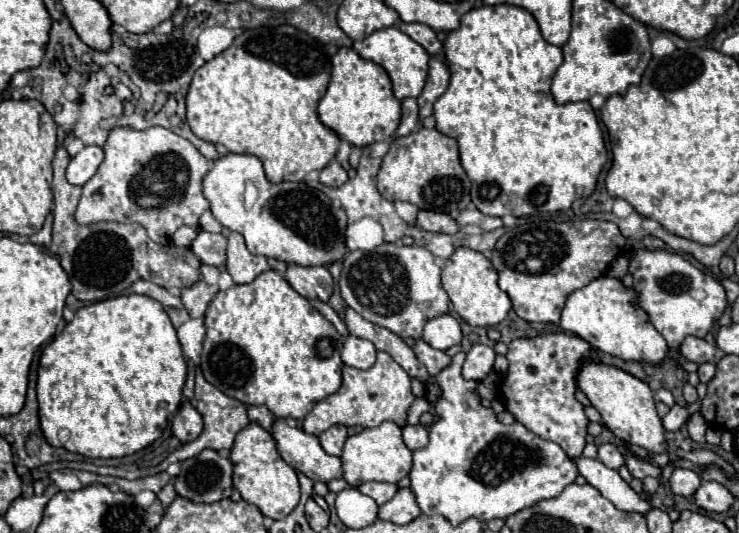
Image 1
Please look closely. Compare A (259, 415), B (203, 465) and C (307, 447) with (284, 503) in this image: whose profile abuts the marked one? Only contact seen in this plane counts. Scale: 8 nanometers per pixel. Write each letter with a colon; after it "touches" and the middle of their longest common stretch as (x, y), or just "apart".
A: touches (260, 426)
B: touches (232, 472)
C: touches (280, 454)

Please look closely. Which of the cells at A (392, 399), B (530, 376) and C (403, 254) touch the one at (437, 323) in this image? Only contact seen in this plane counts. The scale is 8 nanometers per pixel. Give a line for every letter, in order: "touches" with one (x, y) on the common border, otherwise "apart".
A: apart
B: apart
C: touches (431, 318)

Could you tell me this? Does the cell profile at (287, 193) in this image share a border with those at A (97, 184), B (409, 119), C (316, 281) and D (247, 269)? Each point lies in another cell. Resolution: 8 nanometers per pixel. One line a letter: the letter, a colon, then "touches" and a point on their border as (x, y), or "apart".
A: touches (202, 187)
B: apart
C: touches (307, 266)
D: touches (246, 245)

